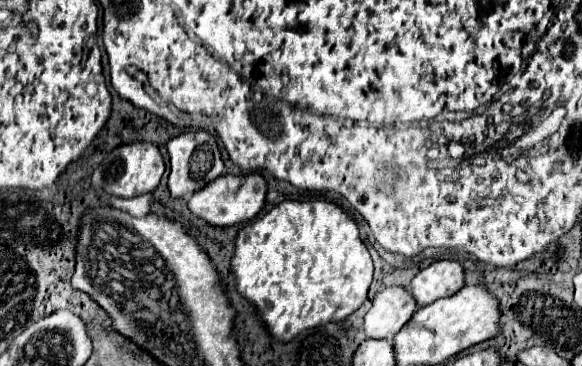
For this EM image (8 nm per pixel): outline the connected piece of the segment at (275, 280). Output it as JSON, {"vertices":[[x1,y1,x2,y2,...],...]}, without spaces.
{"vertices":[[286,200,274,206,266,216,248,222,236,236,236,250,230,260,236,292,246,298,264,322,268,334,278,342,294,340,302,330,330,322,342,322,356,312,372,284,372,258,360,240,356,224,332,202]]}

